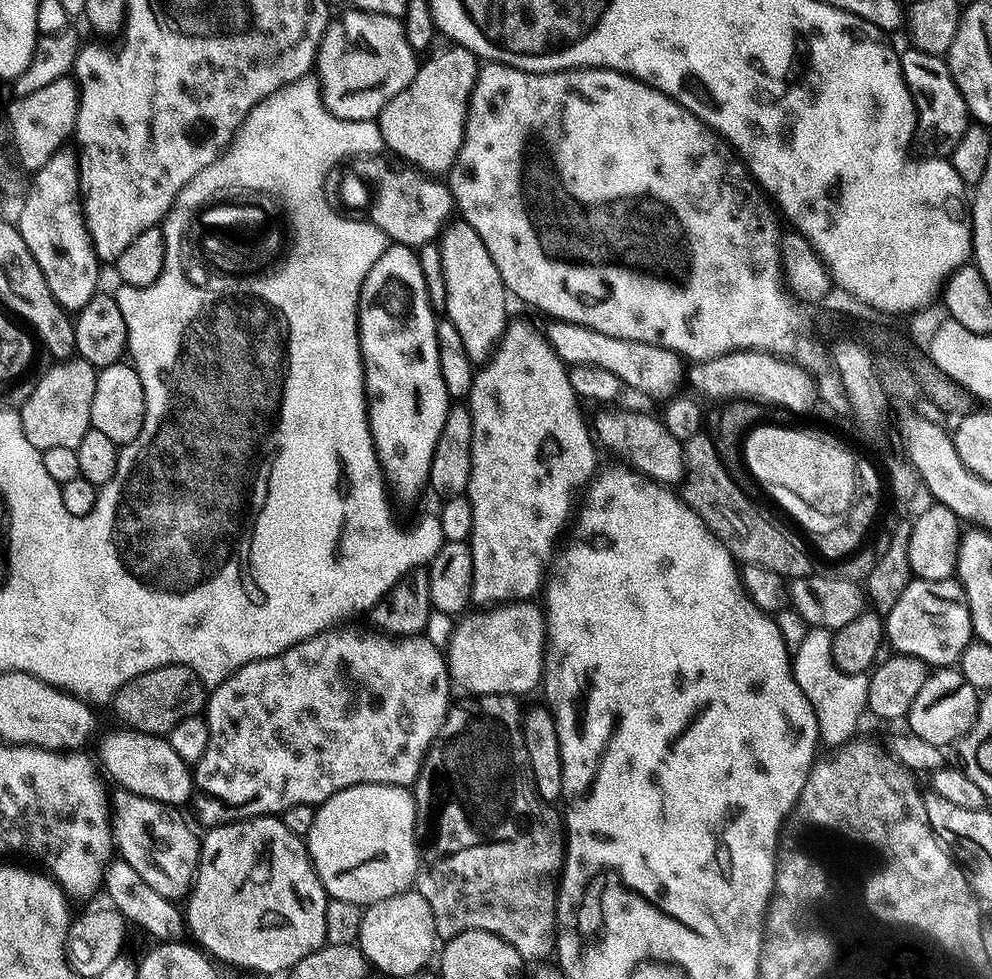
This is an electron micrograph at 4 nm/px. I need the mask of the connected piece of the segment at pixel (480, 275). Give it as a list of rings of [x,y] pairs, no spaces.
[[[463,218],[453,219],[444,228],[438,243],[448,295],[447,319],[463,338],[471,359],[474,362],[487,361],[510,320],[504,278],[478,230]]]

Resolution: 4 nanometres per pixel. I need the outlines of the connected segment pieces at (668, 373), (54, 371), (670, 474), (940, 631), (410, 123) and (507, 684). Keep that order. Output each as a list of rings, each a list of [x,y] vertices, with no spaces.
[[[563,322],[549,324],[552,325],[546,328],[548,342],[565,365],[600,366],[603,370],[616,374],[624,386],[641,392],[652,402],[657,396],[665,396],[667,401],[673,399],[677,394],[672,390],[672,384],[677,384],[676,380],[679,380],[682,385],[685,383],[685,361],[678,353],[672,352],[668,348],[659,348],[656,344],[647,344],[646,342],[614,338],[610,334],[602,334],[593,328],[583,328],[580,324],[565,324]]]
[[[69,358],[51,365],[53,368],[37,382],[28,396],[24,408],[19,409],[22,430],[30,438],[30,446],[41,452],[53,446],[70,446],[76,449],[78,442],[92,427],[90,406],[94,402],[97,369],[90,362]]]
[[[604,412],[597,416],[596,424],[594,420],[594,432],[602,446],[626,456],[627,463],[645,476],[665,486],[683,481],[683,443],[666,430],[661,419],[642,412]]]
[[[955,579],[909,580],[902,598],[894,602],[894,610],[886,613],[886,640],[892,643],[893,653],[917,656],[930,666],[955,665],[961,652],[974,640],[964,587]]]
[[[448,46],[445,52],[440,52],[437,56],[429,55],[428,61],[421,63],[416,69],[414,78],[404,87],[401,92],[394,94],[394,98],[390,98],[390,102],[386,102],[386,106],[380,111],[378,123],[380,126],[380,133],[384,139],[384,148],[387,151],[397,152],[401,156],[405,165],[411,166],[425,174],[438,174],[434,172],[444,172],[443,174],[451,173],[452,163],[456,161],[456,155],[460,153],[460,147],[464,141],[464,121],[468,119],[468,105],[472,99],[472,88],[476,85],[476,73],[478,71],[478,58],[472,53],[469,48],[461,48],[459,46]]]
[[[504,602],[499,606],[489,607],[487,610],[476,610],[473,616],[465,615],[460,625],[452,632],[452,641],[446,647],[446,659],[448,662],[448,675],[453,685],[461,684],[468,692],[473,692],[476,696],[504,696],[509,692],[512,696],[520,696],[523,692],[528,692],[532,687],[539,685],[542,680],[542,673],[544,671],[544,653],[546,651],[546,621],[544,613],[539,607],[536,608],[532,602]]]

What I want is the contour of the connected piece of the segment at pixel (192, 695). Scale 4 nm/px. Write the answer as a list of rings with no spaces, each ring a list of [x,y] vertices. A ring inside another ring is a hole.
[[[171,664],[170,666],[155,668],[146,674],[138,674],[132,680],[126,681],[117,690],[116,695],[112,697],[110,708],[111,711],[116,711],[117,718],[124,723],[121,725],[127,726],[131,731],[167,737],[168,732],[174,730],[174,726],[178,726],[178,722],[182,722],[182,718],[199,716],[205,711],[206,689],[204,683],[200,681],[200,677],[194,674],[194,670],[190,670],[181,664]]]

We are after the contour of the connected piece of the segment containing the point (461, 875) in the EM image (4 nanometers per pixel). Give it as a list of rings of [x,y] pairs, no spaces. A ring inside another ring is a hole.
[[[453,707],[448,713],[448,717],[442,722],[442,726],[438,730],[438,734],[432,740],[431,746],[428,748],[428,753],[424,755],[424,761],[420,767],[420,775],[416,777],[414,785],[414,799],[416,801],[416,818],[421,825],[428,824],[428,833],[423,833],[422,836],[422,851],[418,856],[418,863],[416,865],[416,878],[414,881],[415,891],[422,894],[422,898],[426,898],[426,902],[430,902],[430,910],[434,914],[434,926],[436,927],[437,937],[441,941],[447,942],[454,939],[458,934],[463,932],[489,932],[495,936],[500,936],[506,942],[510,942],[510,946],[514,946],[514,950],[518,950],[518,954],[525,962],[532,962],[532,960],[540,960],[536,962],[544,962],[547,956],[551,957],[556,950],[556,898],[560,891],[560,878],[564,870],[564,858],[566,855],[566,825],[562,819],[561,809],[555,803],[549,802],[542,798],[542,794],[538,794],[536,783],[534,782],[534,774],[530,770],[530,758],[528,757],[528,745],[524,738],[524,729],[522,727],[522,720],[517,716],[471,716],[464,708]]]

